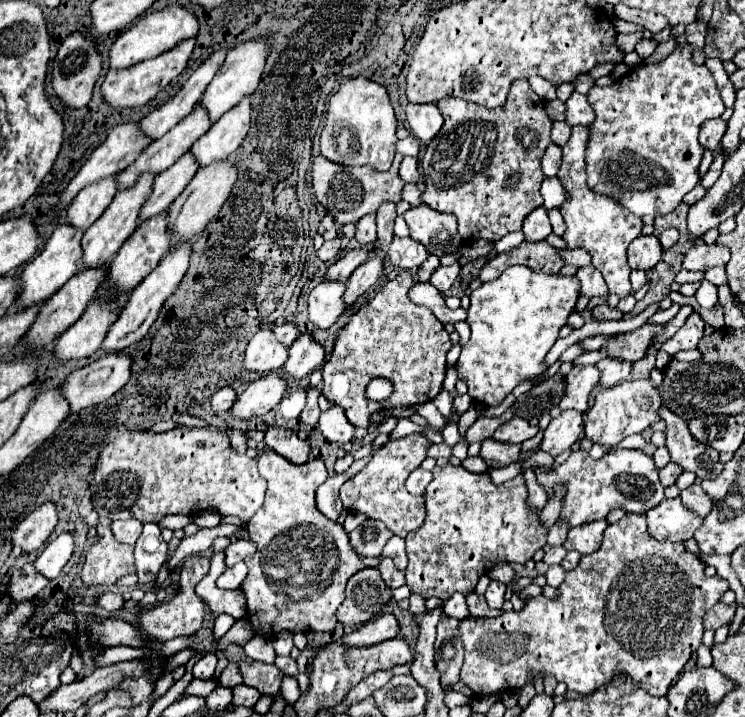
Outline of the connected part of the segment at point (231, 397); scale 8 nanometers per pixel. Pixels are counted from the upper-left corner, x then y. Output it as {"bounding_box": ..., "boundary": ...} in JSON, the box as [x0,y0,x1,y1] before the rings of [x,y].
{"bounding_box":[210,386,236,414],"boundary":[[[224,386],[224,388],[220,388],[220,390],[210,398],[212,410],[214,410],[216,414],[224,414],[224,412],[230,410],[230,406],[234,404],[234,400],[236,400],[236,392],[234,392],[230,386]]]}

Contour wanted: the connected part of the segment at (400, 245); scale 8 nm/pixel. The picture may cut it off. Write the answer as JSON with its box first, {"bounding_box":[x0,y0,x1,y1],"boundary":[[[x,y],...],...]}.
{"bounding_box":[388,238,428,270],"boundary":[[[394,238],[388,250],[388,258],[394,266],[410,270],[410,268],[418,268],[426,258],[428,252],[424,248],[424,244],[412,240],[412,238]]]}

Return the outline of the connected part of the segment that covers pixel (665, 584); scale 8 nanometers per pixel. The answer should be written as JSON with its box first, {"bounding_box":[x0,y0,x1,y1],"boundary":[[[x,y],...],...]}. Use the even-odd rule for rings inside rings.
{"bounding_box":[458,514,728,696],"boundary":[[[626,514],[624,518],[620,518],[616,524],[610,524],[604,532],[604,540],[602,546],[588,556],[582,556],[578,562],[578,568],[572,572],[566,572],[564,582],[558,586],[558,596],[556,598],[546,598],[546,596],[536,596],[530,598],[528,604],[516,612],[516,610],[506,610],[496,618],[464,618],[458,624],[458,632],[460,632],[460,640],[464,644],[464,664],[462,664],[462,672],[460,672],[460,680],[472,688],[474,694],[480,696],[488,696],[494,692],[506,692],[506,690],[522,690],[528,682],[534,684],[536,676],[544,678],[546,674],[552,674],[558,682],[564,682],[568,686],[568,690],[580,692],[580,694],[588,694],[592,690],[596,690],[602,684],[608,684],[616,672],[626,672],[632,680],[636,680],[648,694],[652,696],[666,696],[668,688],[676,682],[678,674],[682,672],[682,668],[686,666],[686,662],[690,660],[692,652],[702,644],[702,618],[706,614],[706,610],[710,610],[720,596],[728,590],[728,582],[720,576],[706,576],[704,574],[704,564],[690,554],[682,542],[658,542],[654,540],[648,530],[646,530],[646,520],[642,514]]]}

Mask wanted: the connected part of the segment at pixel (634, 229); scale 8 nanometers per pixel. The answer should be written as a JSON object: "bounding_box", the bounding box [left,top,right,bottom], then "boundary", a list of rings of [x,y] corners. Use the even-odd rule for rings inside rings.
{"bounding_box":[558,126,642,298],"boundary":[[[574,126],[570,140],[562,148],[562,164],[558,178],[566,190],[566,202],[562,204],[560,212],[566,220],[566,232],[564,240],[568,248],[582,248],[592,256],[592,264],[604,274],[604,280],[608,284],[608,290],[618,294],[620,298],[626,298],[630,294],[630,272],[626,262],[626,248],[628,244],[640,236],[642,230],[642,220],[628,212],[626,208],[620,208],[612,198],[600,196],[592,192],[586,186],[586,162],[584,162],[584,150],[586,150],[586,138],[588,138],[588,128],[586,126]]]}

